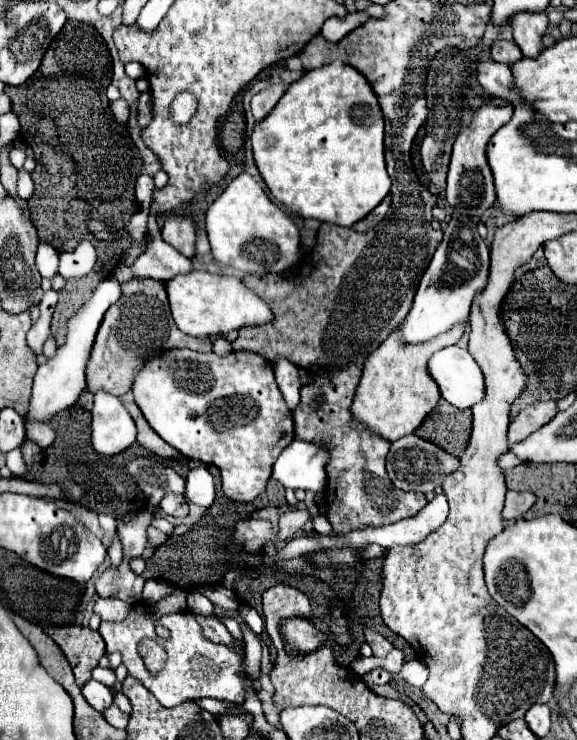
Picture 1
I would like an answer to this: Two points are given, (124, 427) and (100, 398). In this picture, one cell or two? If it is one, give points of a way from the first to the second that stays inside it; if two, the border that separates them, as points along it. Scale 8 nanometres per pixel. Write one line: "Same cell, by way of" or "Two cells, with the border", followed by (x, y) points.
Same cell, by way of (115, 413)

